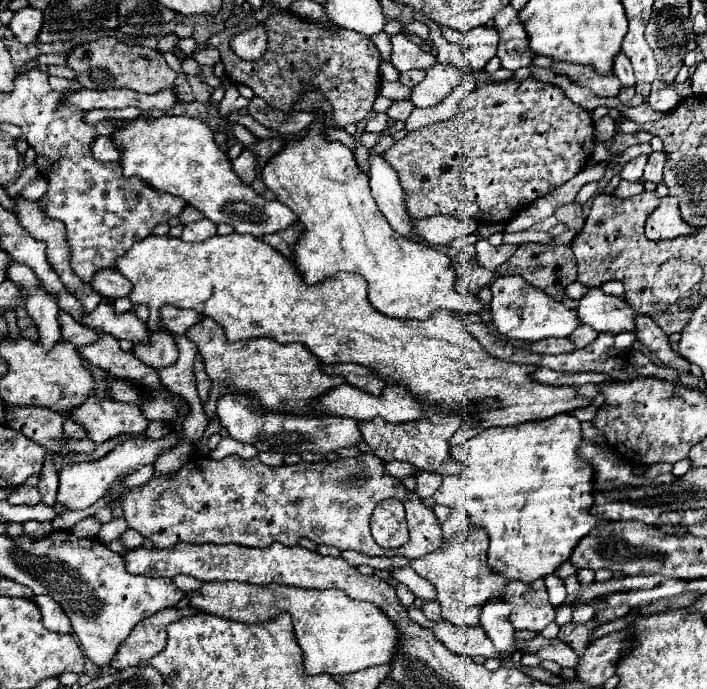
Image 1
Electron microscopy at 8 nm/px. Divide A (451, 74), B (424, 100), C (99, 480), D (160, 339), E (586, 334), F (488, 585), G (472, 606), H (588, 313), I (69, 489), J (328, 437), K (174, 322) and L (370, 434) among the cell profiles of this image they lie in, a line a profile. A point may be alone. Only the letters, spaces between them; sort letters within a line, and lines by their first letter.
A B
C I
D
E
F G
H
J
K
L

